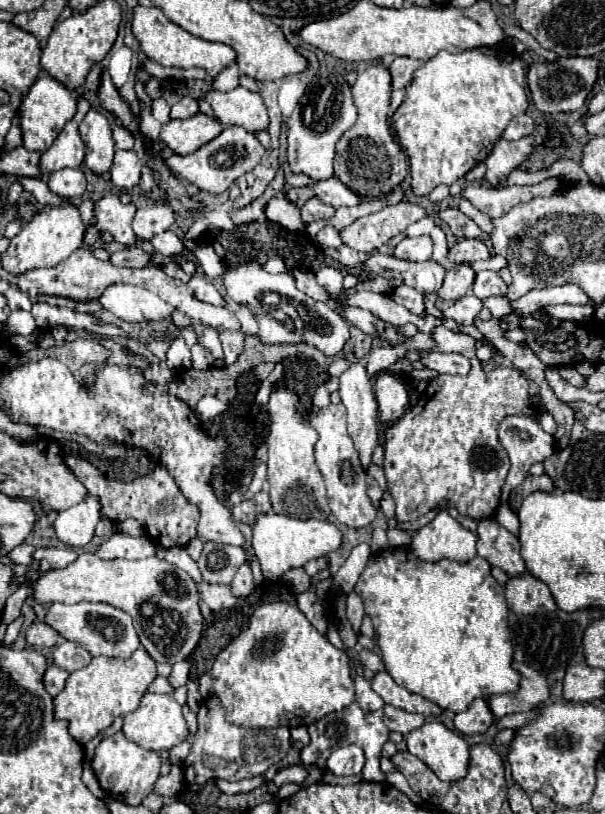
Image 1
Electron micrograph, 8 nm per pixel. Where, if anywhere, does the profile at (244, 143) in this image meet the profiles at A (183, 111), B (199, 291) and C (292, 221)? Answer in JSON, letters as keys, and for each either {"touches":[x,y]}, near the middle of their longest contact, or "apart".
{"A":"apart","B":"apart","C":"apart"}

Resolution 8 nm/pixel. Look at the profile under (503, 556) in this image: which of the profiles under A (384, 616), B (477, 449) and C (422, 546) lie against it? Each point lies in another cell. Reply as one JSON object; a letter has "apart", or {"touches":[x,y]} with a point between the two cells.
{"A":{"touches":[485,559]},"B":{"touches":[485,518]},"C":{"touches":[476,542]}}

